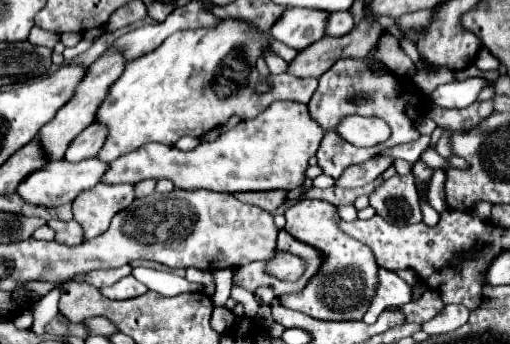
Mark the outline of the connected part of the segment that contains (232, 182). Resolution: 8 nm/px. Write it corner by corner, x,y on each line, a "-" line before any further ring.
273,102
257,118
239,122
233,130
219,134
217,140
213,140
213,142
201,142
191,152
181,152
175,146
167,146
167,144
145,144
145,146
141,146
141,150
135,150
131,154
125,154
125,156
113,160
111,168
101,178
101,182
105,182
105,184
121,184
121,182
137,184
145,178
157,178
157,180
169,178
169,180
173,180
175,188
181,188
181,190
205,188
205,190
229,192
229,194
253,192
253,190
293,190
303,184
307,160
311,156
315,156
323,134
325,134
325,130
321,130
321,126
309,116
307,104

